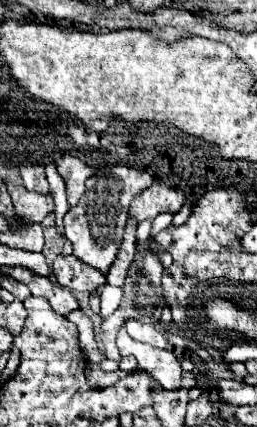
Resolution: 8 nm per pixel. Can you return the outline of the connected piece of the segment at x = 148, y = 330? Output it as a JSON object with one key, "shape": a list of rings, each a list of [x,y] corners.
{"shape":[[[130,319],[130,321],[126,321],[126,329],[128,329],[128,335],[134,337],[136,341],[146,341],[156,347],[168,347],[164,331],[156,329],[154,325],[140,325],[138,321]]]}

